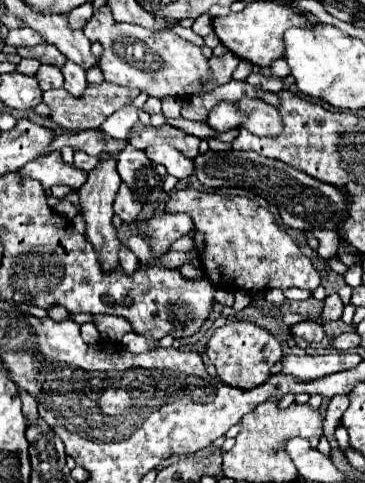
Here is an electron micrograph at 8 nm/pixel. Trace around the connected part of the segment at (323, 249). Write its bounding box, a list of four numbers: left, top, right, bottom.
[312,231,340,259]

